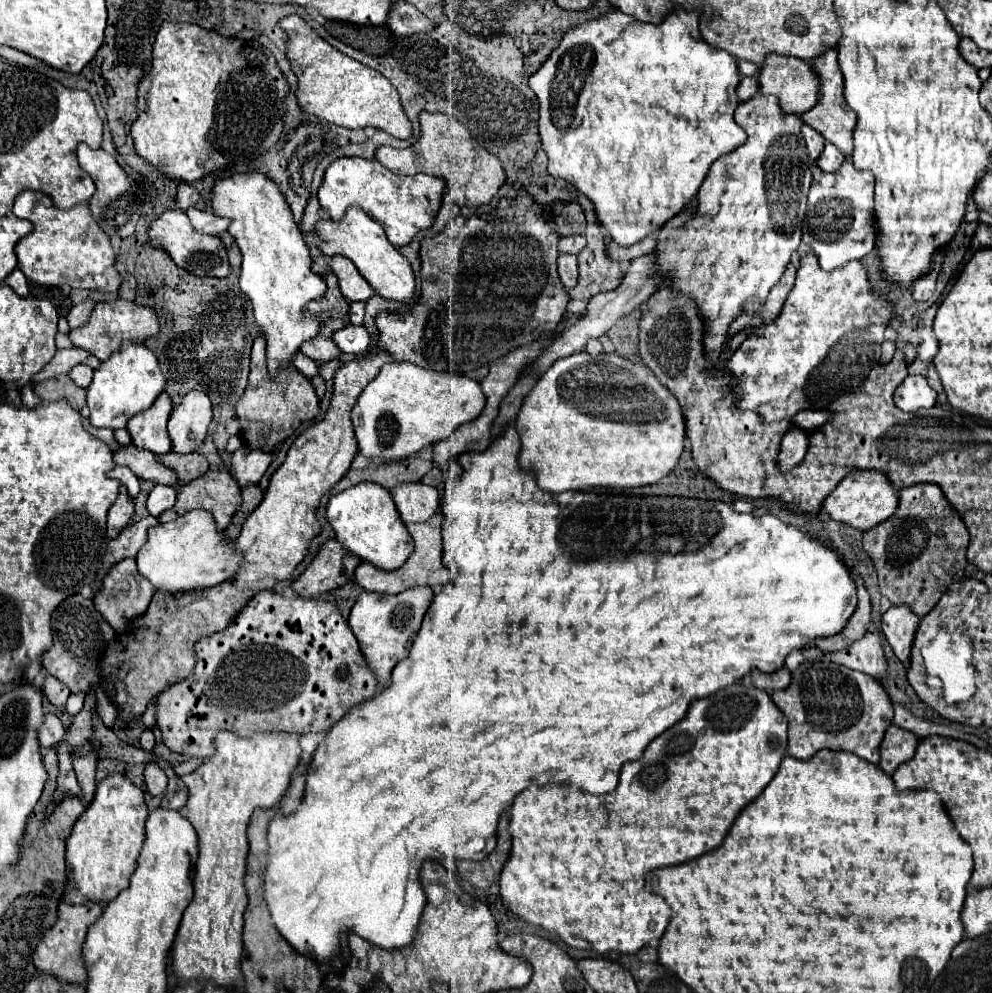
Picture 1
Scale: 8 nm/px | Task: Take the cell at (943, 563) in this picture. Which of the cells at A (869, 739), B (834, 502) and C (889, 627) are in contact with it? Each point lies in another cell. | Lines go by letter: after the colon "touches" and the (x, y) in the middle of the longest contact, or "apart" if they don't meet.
A: apart
B: touches (888, 517)
C: touches (909, 609)

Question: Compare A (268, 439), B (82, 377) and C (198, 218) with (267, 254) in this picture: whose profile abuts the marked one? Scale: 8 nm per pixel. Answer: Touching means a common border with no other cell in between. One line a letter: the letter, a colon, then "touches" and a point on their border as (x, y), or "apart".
A: touches (266, 359)
B: apart
C: touches (221, 216)

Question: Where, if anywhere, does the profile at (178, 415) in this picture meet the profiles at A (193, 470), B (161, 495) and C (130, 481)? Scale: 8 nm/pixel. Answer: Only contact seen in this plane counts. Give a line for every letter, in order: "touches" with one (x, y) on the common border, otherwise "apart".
A: touches (183, 453)
B: apart
C: apart

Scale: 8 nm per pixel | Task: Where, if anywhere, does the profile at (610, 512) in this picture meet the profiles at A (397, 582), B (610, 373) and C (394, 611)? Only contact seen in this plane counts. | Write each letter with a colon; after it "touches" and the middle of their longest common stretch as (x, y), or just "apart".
A: touches (442, 550)
B: touches (534, 473)
C: touches (411, 643)

